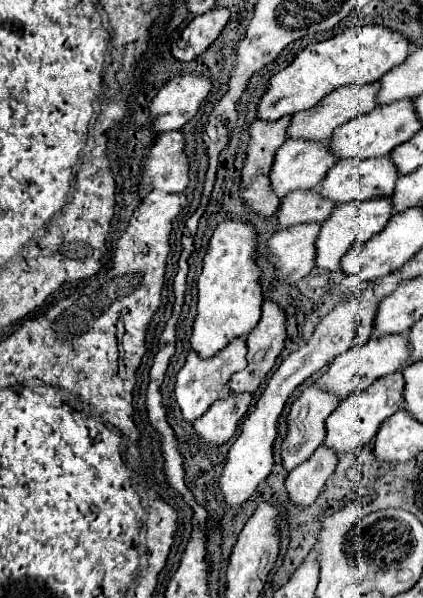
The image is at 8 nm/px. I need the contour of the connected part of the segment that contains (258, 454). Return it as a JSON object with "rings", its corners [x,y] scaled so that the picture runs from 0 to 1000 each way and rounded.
{"rings":[[[875,473],[875,480],[856,490],[856,497],[823,500],[823,503],[794,510],[771,530],[761,530],[738,567],[723,577],[714,577],[704,587],[686,590],[662,607],[662,614],[648,620],[648,627],[629,640],[624,657],[615,661],[615,667],[605,674],[605,684],[596,691],[586,691],[586,697],[567,711],[567,727],[548,741],[548,747],[534,761],[534,778],[530,778],[530,788],[520,794],[520,818],[530,824],[530,838],[544,851],[567,855],[572,841],[586,838],[596,831],[596,824],[605,821],[610,808],[634,798],[643,774],[648,774],[643,741],[652,734],[652,704],[671,684],[671,674],[690,661],[690,654],[709,640],[719,640],[733,627],[742,627],[766,610],[775,610],[794,594],[823,587],[837,577],[837,570],[846,567],[846,557],[851,557],[851,574],[870,570],[870,564],[879,557],[889,517],[894,517],[894,510],[884,500],[884,473]]]}

